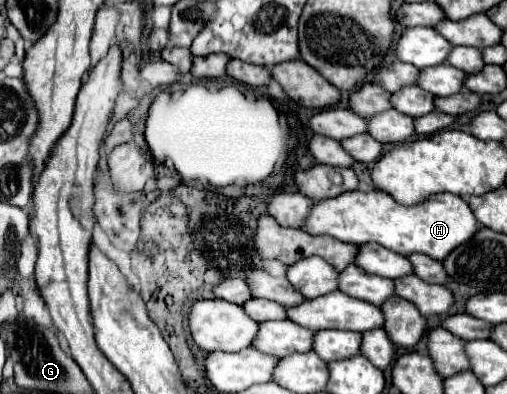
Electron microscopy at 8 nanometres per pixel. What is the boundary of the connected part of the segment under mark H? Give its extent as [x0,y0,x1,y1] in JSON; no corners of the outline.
[306,190,480,260]

